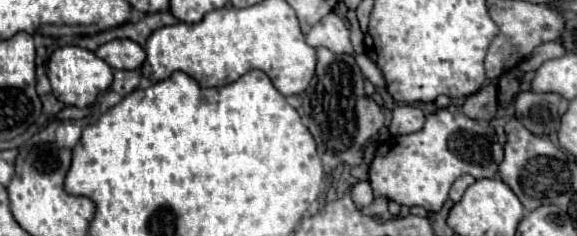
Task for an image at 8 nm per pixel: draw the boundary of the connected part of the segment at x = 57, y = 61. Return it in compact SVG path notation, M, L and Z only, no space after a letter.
M71 45L58 47L49 56L47 76L51 80L53 96L59 102L63 102L67 106L85 108L85 106L93 104L97 100L97 96L111 86L111 82L113 82L113 68L107 66L107 62L103 62L101 58L97 58L92 51Z

